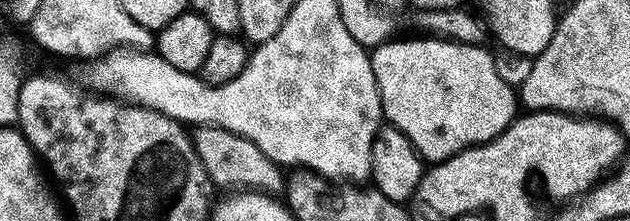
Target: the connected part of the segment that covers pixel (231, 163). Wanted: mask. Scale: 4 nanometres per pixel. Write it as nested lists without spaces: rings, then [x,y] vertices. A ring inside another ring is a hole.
[[[197,126],[190,137],[196,144],[196,151],[200,153],[213,187],[233,186],[236,190],[257,190],[260,194],[276,194],[285,189],[285,171],[277,162],[270,160],[270,156],[266,156],[258,144],[217,126]]]

